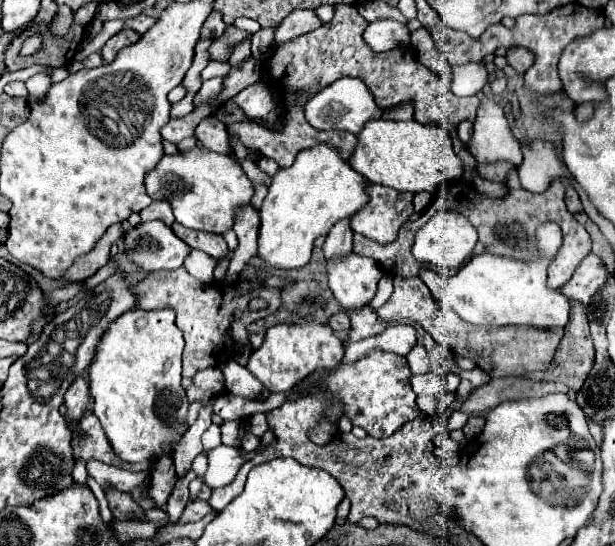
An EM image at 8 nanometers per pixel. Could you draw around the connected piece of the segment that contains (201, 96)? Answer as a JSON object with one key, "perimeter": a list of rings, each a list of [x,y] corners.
{"perimeter":[[[213,77],[213,79],[209,79],[209,81],[203,81],[201,89],[195,93],[193,105],[199,107],[199,105],[203,105],[205,101],[207,101],[207,103],[213,101],[213,99],[223,91],[223,81],[225,81],[225,77]]]}

